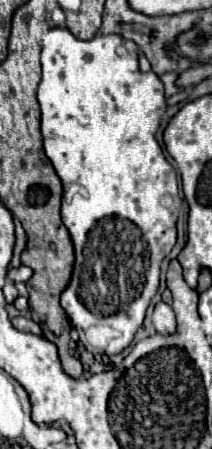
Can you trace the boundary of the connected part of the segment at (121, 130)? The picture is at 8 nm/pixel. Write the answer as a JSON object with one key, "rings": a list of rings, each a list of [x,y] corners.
{"rings":[[[51,28],[45,38],[41,40],[41,66],[43,66],[43,78],[39,82],[39,90],[37,90],[37,100],[41,106],[41,134],[43,134],[43,148],[47,158],[51,160],[57,176],[61,178],[63,184],[63,204],[61,204],[61,220],[65,224],[65,228],[71,234],[73,240],[73,248],[75,248],[75,264],[73,264],[73,274],[71,280],[67,284],[67,288],[61,292],[61,306],[67,312],[73,328],[79,334],[85,334],[91,326],[109,326],[113,330],[119,332],[117,340],[113,340],[113,344],[107,346],[107,350],[103,350],[107,356],[111,354],[119,354],[123,352],[131,342],[135,332],[139,330],[139,326],[143,324],[147,306],[151,302],[151,298],[155,296],[157,288],[159,288],[159,266],[163,262],[163,258],[171,252],[171,248],[175,246],[177,240],[177,232],[175,232],[175,222],[179,216],[179,208],[181,208],[181,198],[177,192],[177,176],[171,168],[171,164],[165,160],[157,140],[155,140],[155,132],[159,128],[159,120],[163,110],[167,108],[165,96],[163,96],[163,84],[161,80],[153,74],[153,72],[139,72],[139,64],[137,64],[137,46],[133,42],[127,42],[125,38],[119,38],[117,34],[109,34],[109,36],[95,36],[93,40],[79,40],[75,36],[71,36],[69,30],[65,28]]]}

